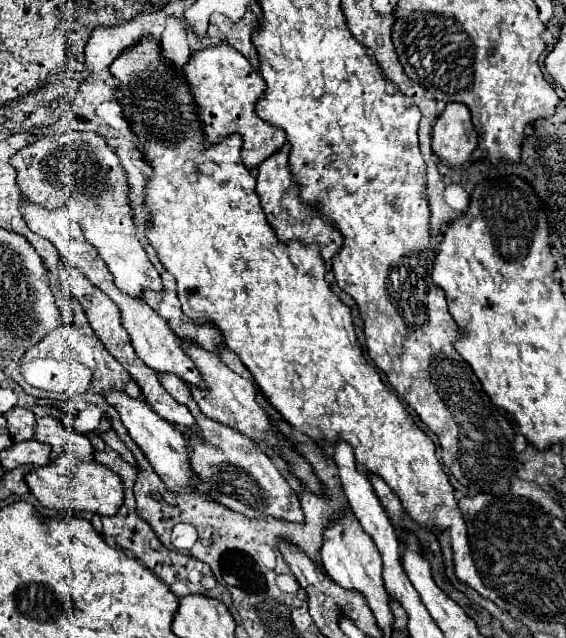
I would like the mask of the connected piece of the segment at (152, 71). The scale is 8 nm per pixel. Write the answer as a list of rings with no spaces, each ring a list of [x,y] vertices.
[[[148,35],[124,49],[112,61],[110,73],[120,81],[118,103],[130,131],[140,141],[148,167],[152,169],[144,187],[144,203],[150,213],[146,237],[156,249],[162,265],[176,277],[182,311],[194,321],[212,321],[222,331],[226,345],[240,357],[256,385],[294,429],[318,443],[334,443],[336,439],[348,441],[354,449],[356,461],[364,465],[368,473],[380,475],[388,483],[416,523],[426,527],[436,525],[442,531],[448,531],[456,577],[480,595],[492,599],[500,609],[508,609],[514,617],[520,617],[518,609],[504,603],[504,599],[484,587],[478,577],[468,547],[466,523],[456,505],[454,487],[436,457],[436,445],[414,423],[400,397],[384,385],[376,367],[364,359],[352,311],[330,289],[318,245],[306,247],[300,241],[282,243],[274,235],[256,195],[256,175],[242,163],[242,135],[228,135],[220,143],[202,145],[202,121],[198,119],[198,105],[194,103],[186,75],[182,69],[178,71],[172,63],[166,63],[160,43]]]

